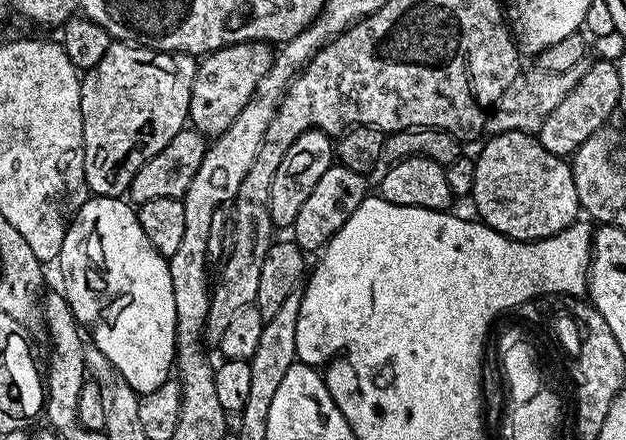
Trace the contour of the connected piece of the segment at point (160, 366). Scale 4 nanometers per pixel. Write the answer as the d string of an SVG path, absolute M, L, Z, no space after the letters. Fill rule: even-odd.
M90 197L86 203L77 210L72 223L69 224L67 233L63 237L63 249L61 250L59 266L61 266L61 283L65 286L65 288L63 288L63 294L65 300L71 305L73 316L77 318L82 328L87 329L88 334L89 331L93 334L93 339L91 339L92 346L98 347L103 353L103 357L107 357L107 361L113 363L113 367L117 370L117 374L121 376L121 379L127 381L127 385L131 385L131 389L138 393L154 391L155 389L159 389L162 383L170 382L171 376L175 371L175 356L177 354L175 289L171 289L169 260L166 256L158 253L155 249L155 245L151 245L151 241L147 241L147 233L143 233L143 225L139 225L139 217L137 216L136 210L121 197L116 199Z

